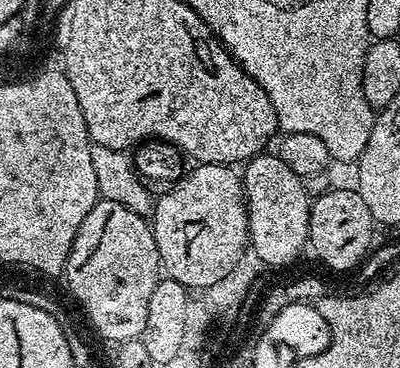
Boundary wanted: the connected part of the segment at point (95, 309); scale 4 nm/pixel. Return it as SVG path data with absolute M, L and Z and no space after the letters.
M100 198L86 212L86 220L74 236L63 278L81 309L87 309L102 337L113 344L139 339L145 330L147 305L162 267L152 222L138 212L130 212L118 200Z

